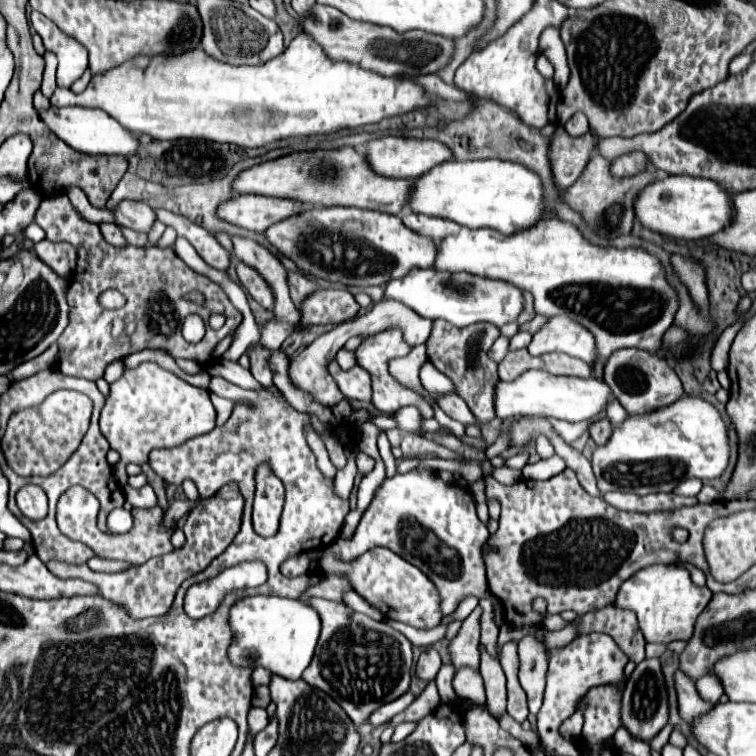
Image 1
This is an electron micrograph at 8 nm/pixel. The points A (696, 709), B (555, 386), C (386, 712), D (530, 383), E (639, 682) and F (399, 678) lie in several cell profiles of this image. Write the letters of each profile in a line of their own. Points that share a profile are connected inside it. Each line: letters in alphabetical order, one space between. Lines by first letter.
A
B D
C
E
F

